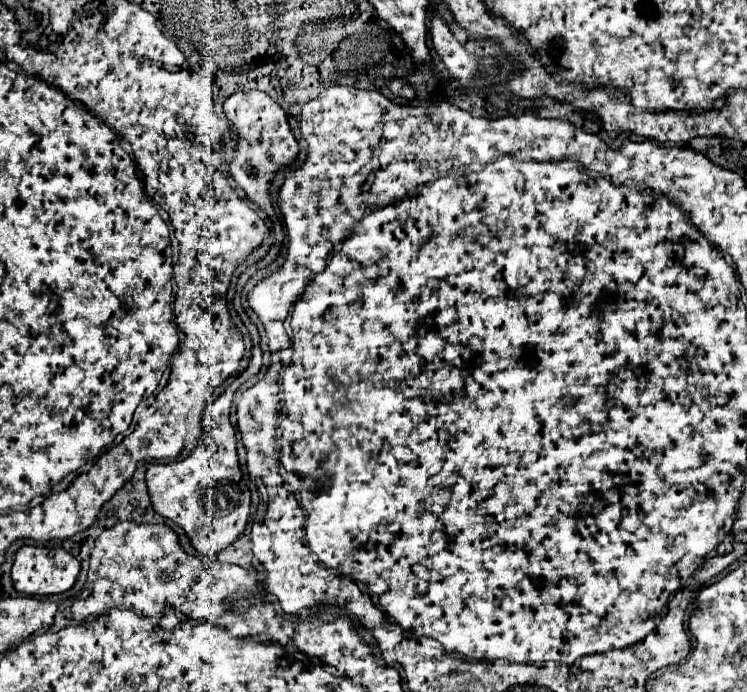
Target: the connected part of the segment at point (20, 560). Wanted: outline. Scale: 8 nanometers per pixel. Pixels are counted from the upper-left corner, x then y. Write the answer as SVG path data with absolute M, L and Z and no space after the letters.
M21 546L15 554L13 570L11 570L11 580L13 588L23 594L39 594L39 596L51 596L51 594L61 594L67 592L77 576L79 576L81 564L75 556L65 552L63 548L39 548L39 546Z

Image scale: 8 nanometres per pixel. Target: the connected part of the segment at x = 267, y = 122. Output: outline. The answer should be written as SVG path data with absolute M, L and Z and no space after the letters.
M261 90L235 92L225 102L225 116L237 132L237 154L231 164L231 176L248 198L254 203L259 202L261 206L263 186L269 186L269 182L281 168L297 160L299 144L289 128L285 110Z

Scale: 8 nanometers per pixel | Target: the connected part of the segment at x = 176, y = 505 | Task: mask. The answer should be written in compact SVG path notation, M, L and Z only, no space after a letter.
M261 351L261 366L248 366L243 370L233 384L219 396L215 398L207 410L205 410L205 418L203 418L203 430L205 436L199 440L199 444L195 446L195 450L191 452L189 458L181 460L181 462L173 462L173 464L147 464L147 472L145 472L145 482L149 488L149 496L151 496L151 506L157 514L161 514L163 518L175 522L177 526L181 526L185 530L185 534L191 538L191 544L201 550L207 556L217 556L223 548L227 548L229 544L233 544L235 540L241 538L247 520L249 520L249 506L251 506L251 494L247 492L245 484L239 484L243 480L241 468L239 468L239 460L237 450L235 450L235 428L231 426L229 420L229 410L231 410L231 400L235 390L247 380L259 373L262 367L263 354Z

